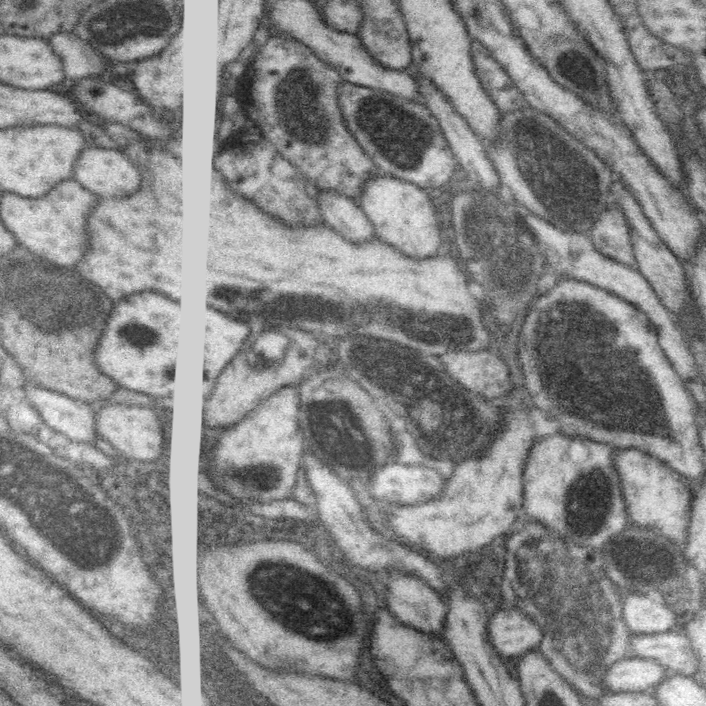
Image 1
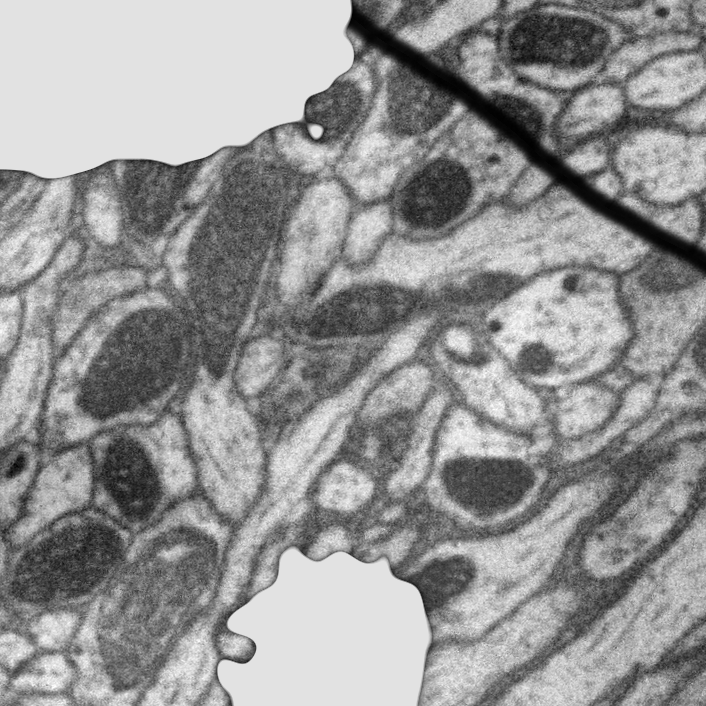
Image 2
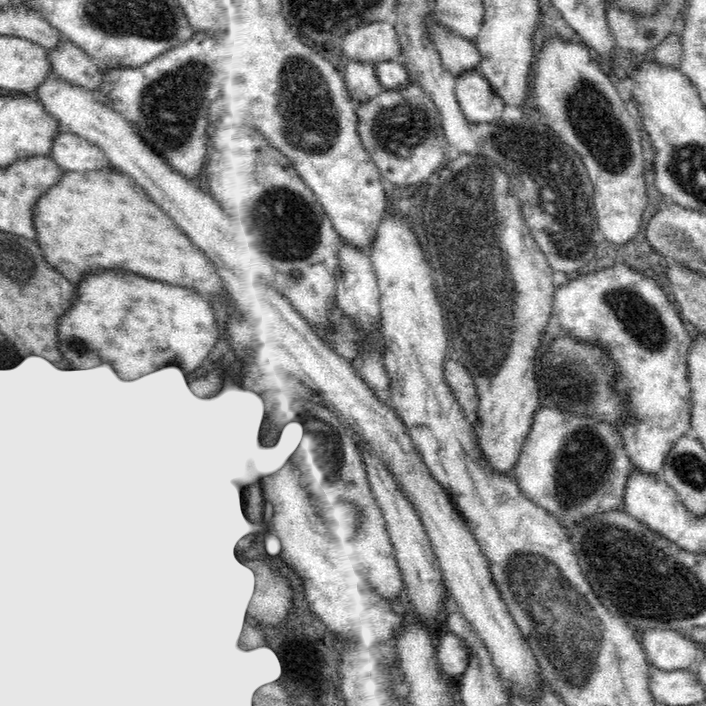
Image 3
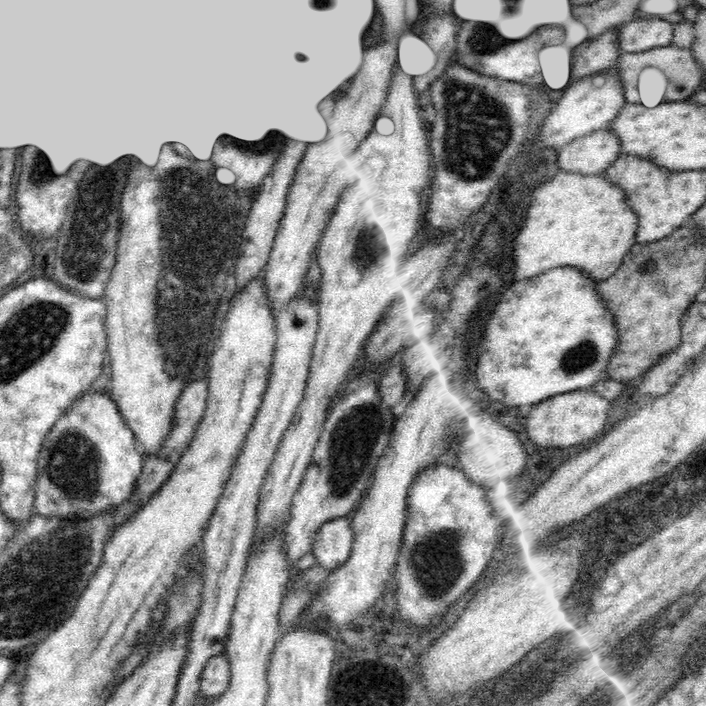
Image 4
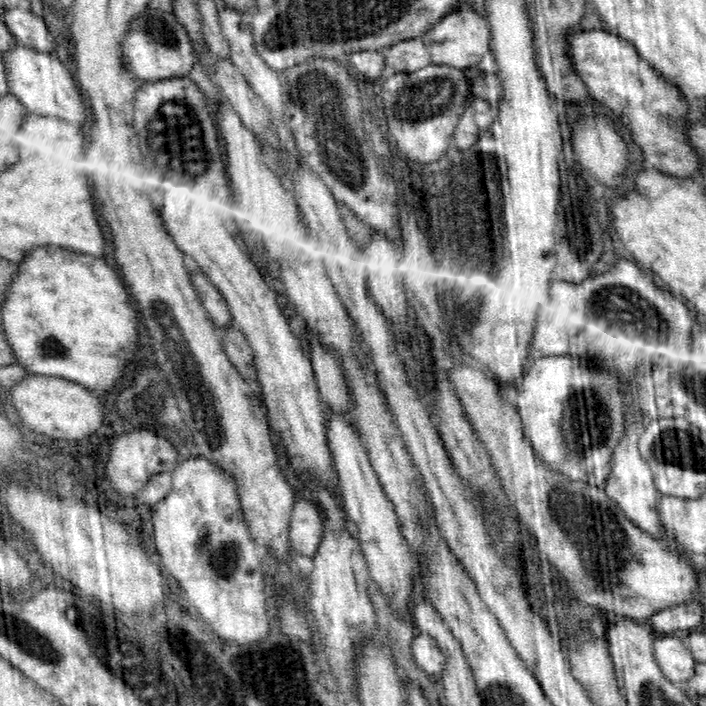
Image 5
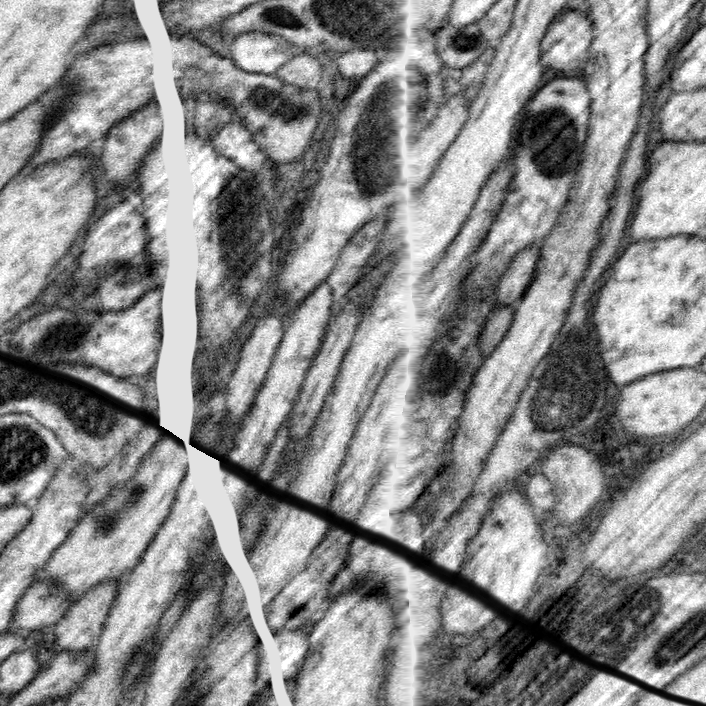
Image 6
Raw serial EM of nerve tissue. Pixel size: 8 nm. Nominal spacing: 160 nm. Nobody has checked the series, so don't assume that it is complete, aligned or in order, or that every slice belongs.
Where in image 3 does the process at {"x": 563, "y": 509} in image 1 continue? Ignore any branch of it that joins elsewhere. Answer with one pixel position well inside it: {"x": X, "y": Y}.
{"x": 574, "y": 466}

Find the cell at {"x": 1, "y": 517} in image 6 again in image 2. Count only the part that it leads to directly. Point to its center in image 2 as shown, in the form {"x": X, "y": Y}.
{"x": 67, "y": 484}

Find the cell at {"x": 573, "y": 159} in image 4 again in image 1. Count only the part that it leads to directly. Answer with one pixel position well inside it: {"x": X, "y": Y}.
{"x": 107, "y": 173}

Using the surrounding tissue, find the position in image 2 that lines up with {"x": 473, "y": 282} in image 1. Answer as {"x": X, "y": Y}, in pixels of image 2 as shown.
{"x": 253, "y": 274}

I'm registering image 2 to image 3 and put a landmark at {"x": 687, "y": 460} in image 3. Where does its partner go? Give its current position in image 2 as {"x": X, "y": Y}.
{"x": 22, "y": 450}

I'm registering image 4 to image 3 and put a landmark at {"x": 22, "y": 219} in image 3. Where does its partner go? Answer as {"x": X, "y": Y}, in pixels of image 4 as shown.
{"x": 624, "y": 231}

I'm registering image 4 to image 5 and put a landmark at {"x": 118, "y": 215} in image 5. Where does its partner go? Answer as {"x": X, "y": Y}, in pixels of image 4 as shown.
{"x": 522, "y": 224}

